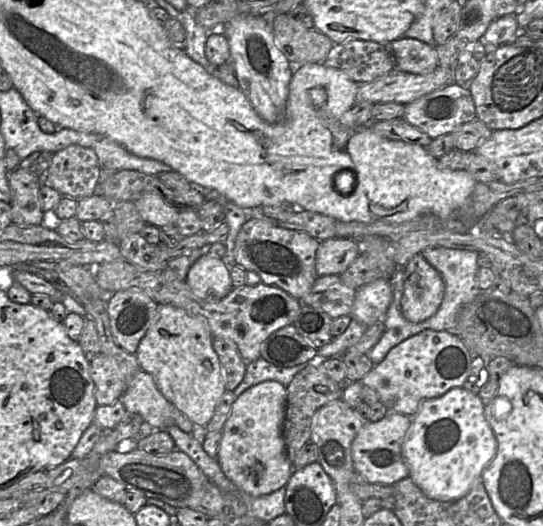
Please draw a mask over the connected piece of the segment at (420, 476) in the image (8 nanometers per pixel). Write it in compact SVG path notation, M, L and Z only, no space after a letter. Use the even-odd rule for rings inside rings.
M455 387L440 397L425 400L411 417L403 444L410 478L429 498L454 501L464 497L494 458L497 440L485 419L485 404L478 394Z

